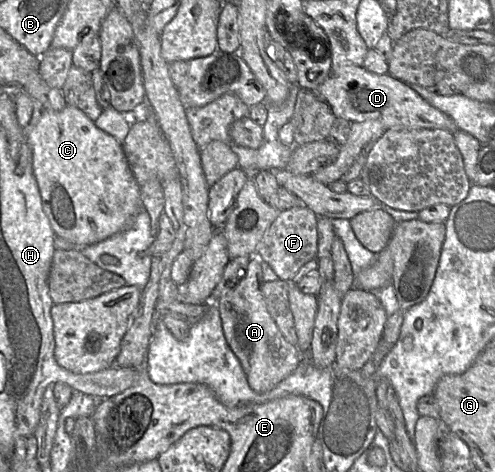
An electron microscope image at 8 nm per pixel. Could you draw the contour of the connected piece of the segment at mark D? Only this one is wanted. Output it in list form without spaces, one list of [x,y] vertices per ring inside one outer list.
[[[352,63],[341,64],[332,69],[327,79],[320,85],[316,93],[327,102],[336,118],[343,118],[350,122],[362,122],[369,119],[379,119],[385,130],[390,128],[407,129],[443,129],[454,133],[458,130],[455,122],[445,113],[430,105],[407,83],[394,78],[390,74],[376,74],[363,66]]]

